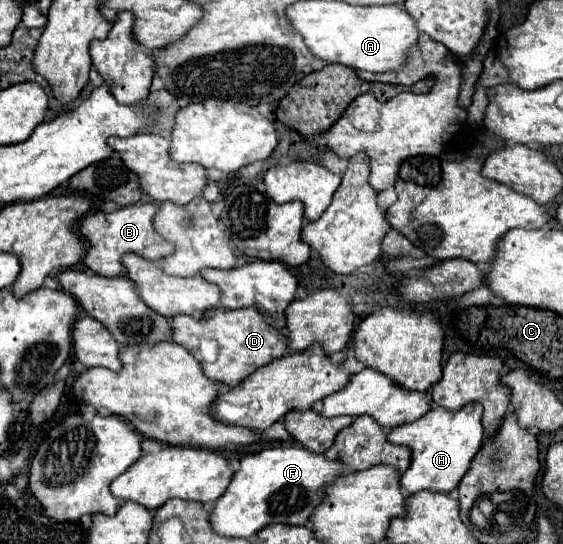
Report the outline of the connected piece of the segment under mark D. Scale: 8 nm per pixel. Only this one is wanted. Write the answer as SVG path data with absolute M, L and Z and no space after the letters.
M215 307L205 313L203 319L193 319L189 315L175 315L173 317L173 341L189 349L201 365L207 377L221 381L229 387L239 385L245 381L253 371L263 367L265 363L283 357L289 349L287 335L273 329L265 317L253 309L223 309Z

